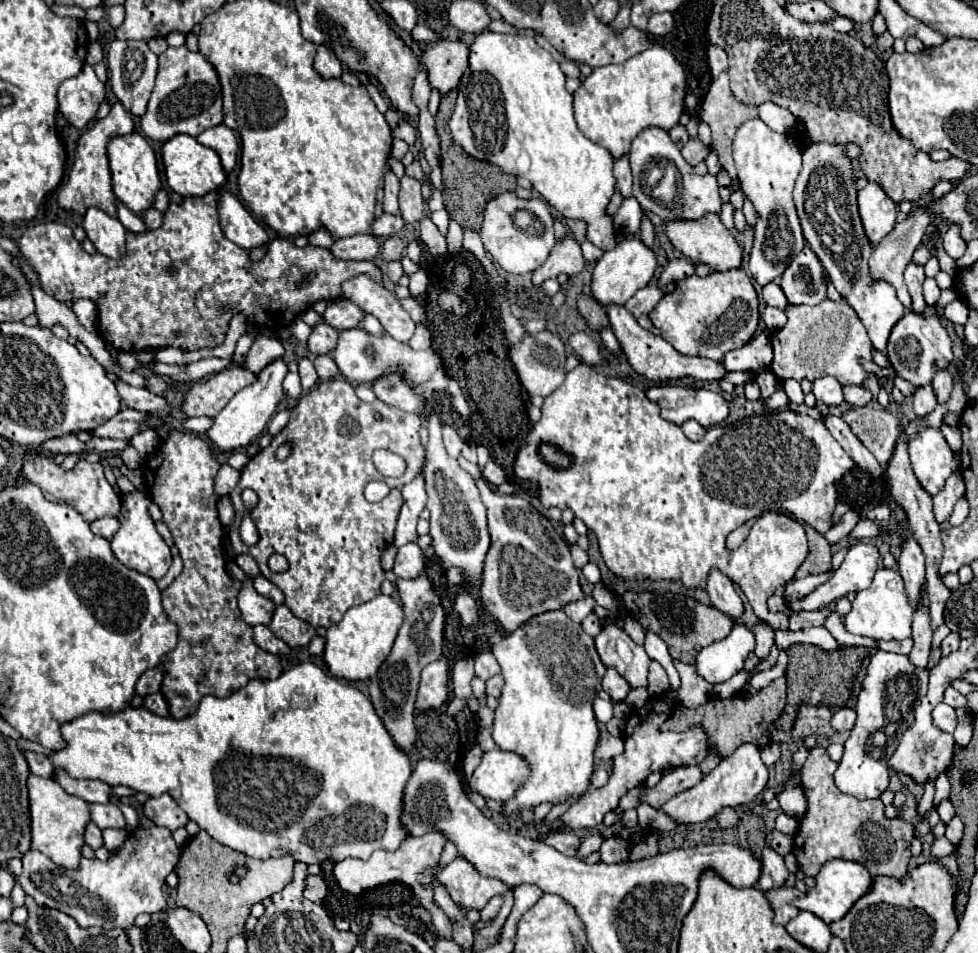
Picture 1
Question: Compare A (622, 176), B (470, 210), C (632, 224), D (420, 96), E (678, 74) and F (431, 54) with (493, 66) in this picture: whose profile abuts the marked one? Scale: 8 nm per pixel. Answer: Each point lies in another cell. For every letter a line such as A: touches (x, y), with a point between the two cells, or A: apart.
A: touches (614, 174)
B: touches (467, 151)
C: touches (615, 227)
D: apart
E: touches (584, 134)
F: touches (466, 68)

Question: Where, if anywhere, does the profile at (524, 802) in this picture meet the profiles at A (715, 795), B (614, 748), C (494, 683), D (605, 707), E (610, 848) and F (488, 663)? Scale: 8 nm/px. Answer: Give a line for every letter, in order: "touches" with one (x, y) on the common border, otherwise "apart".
A: apart
B: touches (597, 740)
C: touches (502, 686)
D: touches (593, 710)
E: apart
F: touches (496, 660)

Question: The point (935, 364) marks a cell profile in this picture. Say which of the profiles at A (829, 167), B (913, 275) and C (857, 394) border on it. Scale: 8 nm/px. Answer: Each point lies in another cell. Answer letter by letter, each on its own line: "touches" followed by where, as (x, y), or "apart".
A: touches (891, 331)
B: touches (917, 311)
C: apart

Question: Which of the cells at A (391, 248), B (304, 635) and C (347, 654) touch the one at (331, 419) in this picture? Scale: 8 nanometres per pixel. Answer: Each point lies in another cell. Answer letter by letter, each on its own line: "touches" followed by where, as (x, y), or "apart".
A: apart
B: touches (298, 616)
C: touches (352, 607)

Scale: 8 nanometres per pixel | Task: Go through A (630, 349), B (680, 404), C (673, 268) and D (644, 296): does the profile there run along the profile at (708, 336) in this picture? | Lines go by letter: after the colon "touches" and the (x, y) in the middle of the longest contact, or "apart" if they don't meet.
A: touches (686, 355)
B: apart
C: touches (680, 280)
D: touches (658, 302)

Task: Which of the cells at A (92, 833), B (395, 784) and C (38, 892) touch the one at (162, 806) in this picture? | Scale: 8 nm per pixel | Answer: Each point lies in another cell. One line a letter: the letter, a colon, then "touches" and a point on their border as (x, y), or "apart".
A: apart
B: touches (174, 801)
C: touches (161, 826)

